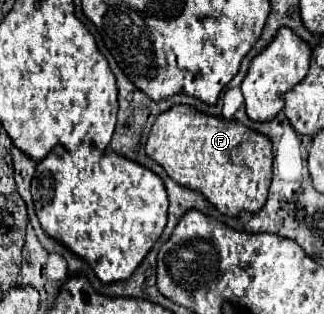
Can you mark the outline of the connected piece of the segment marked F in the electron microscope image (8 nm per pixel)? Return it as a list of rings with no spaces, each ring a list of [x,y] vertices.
[[[183,104],[173,106],[171,110],[163,112],[155,120],[149,132],[147,144],[145,144],[145,152],[149,154],[149,158],[153,158],[157,164],[163,166],[163,170],[169,174],[173,182],[203,194],[225,216],[239,216],[241,212],[257,214],[257,210],[265,206],[267,188],[271,182],[271,162],[273,162],[271,140],[259,132],[249,130],[237,120],[223,120],[223,118],[207,116]]]

